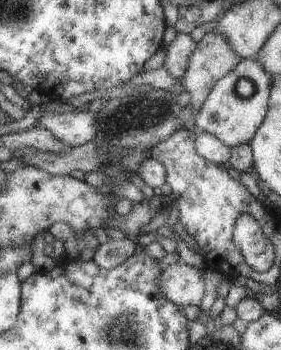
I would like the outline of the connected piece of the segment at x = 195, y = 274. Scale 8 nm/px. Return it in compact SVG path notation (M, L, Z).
M176 262L163 269L159 276L159 291L172 303L200 305L205 294L205 283L200 269Z

